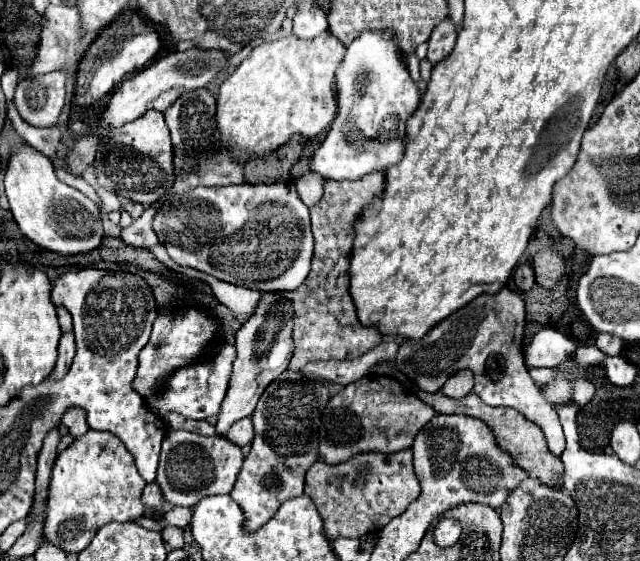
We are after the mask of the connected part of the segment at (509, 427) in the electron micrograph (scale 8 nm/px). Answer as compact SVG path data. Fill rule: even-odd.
M417 391L417 395L427 403L431 405L433 409L437 409L439 413L457 413L457 415L469 415L469 417L477 417L481 421L485 421L489 425L489 429L493 431L495 435L495 441L497 445L507 451L515 463L519 467L523 467L531 477L535 479L541 479L541 483L549 485L549 487L555 487L559 483L559 477L563 473L563 463L559 457L551 455L551 451L547 449L545 445L545 437L543 437L543 431L533 423L533 421L527 421L519 411L511 409L511 407L489 407L487 403L483 403L479 399L479 395L475 393L469 393L467 397L463 399L451 399L451 397L443 397L443 393L421 393Z

